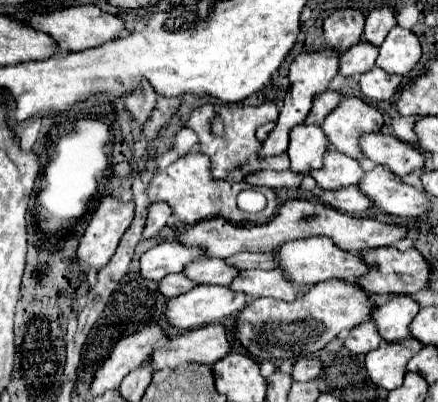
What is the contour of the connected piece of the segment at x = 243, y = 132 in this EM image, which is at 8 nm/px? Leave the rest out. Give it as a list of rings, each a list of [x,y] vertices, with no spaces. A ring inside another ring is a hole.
[[[205,103],[197,109],[193,109],[193,113],[189,115],[189,119],[185,121],[183,127],[189,127],[197,133],[199,143],[197,149],[205,155],[209,155],[211,159],[211,177],[213,179],[221,179],[221,181],[229,181],[229,183],[239,183],[243,181],[249,173],[261,171],[263,161],[257,157],[257,151],[261,149],[261,143],[255,137],[255,129],[263,123],[269,121],[277,121],[277,107],[273,103],[263,103],[259,107],[247,107],[247,105],[213,105],[213,103]],[[215,117],[223,119],[223,135],[215,135],[211,131],[211,123]]]

